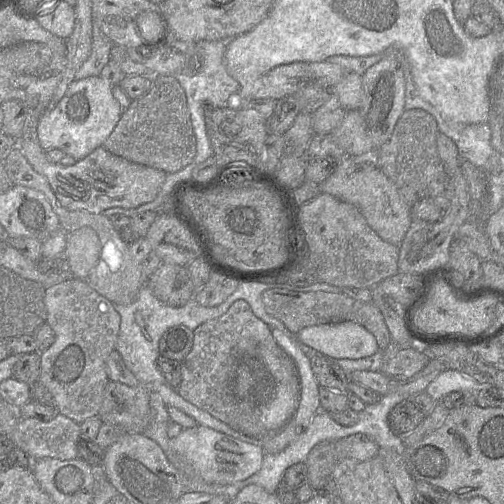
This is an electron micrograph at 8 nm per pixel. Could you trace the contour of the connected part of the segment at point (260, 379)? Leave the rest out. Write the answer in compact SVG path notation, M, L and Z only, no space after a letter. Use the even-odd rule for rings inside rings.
M238 300L234 302L225 314L222 316L206 321L199 325L194 331L193 346L190 353L187 355L185 360L181 363L182 365L182 381L177 389L177 392L188 402L195 405L197 408L204 410L211 414L213 417L224 422L235 431L242 433L248 437L255 439L270 438L275 435L278 431L268 431L264 424L262 424L262 405L267 404L270 399L276 394L276 382L294 382L295 376L298 383L298 403L300 398L300 381L299 375L295 366L295 362L275 341L272 335L272 328L264 323L261 319L255 316L250 305L245 300Z

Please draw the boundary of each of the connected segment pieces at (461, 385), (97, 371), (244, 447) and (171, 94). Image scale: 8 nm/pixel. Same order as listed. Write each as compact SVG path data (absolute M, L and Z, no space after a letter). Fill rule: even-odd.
M455 370L441 372L425 389L436 402L451 392L462 392L472 401L481 386L472 377Z
M72 277L45 290L46 322L55 333L55 342L40 352L41 371L39 382L53 395L59 414L81 424L85 420L98 416L107 383L109 382L106 362L115 350L121 318L114 305L98 294L84 279Z
M197 425L182 429L180 434L170 439L171 448L184 458L201 478L214 484L227 485L249 478L262 466L262 447L243 442L206 426Z
M155 74L150 90L131 101L102 145L110 153L130 162L173 173L188 165L196 154L196 138L186 94L174 76Z

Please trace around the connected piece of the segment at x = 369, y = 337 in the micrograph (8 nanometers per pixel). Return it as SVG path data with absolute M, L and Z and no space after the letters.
M352 321L306 327L297 335L297 340L316 352L335 359L361 359L372 356L379 350L374 335L360 324Z

